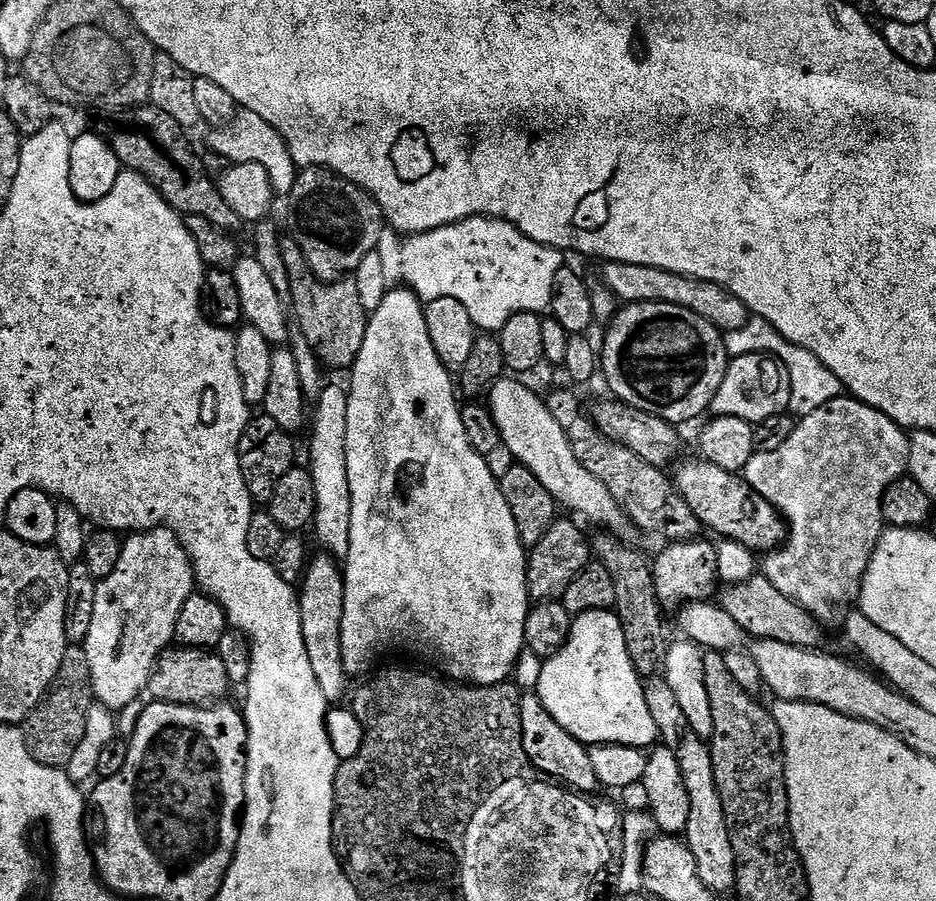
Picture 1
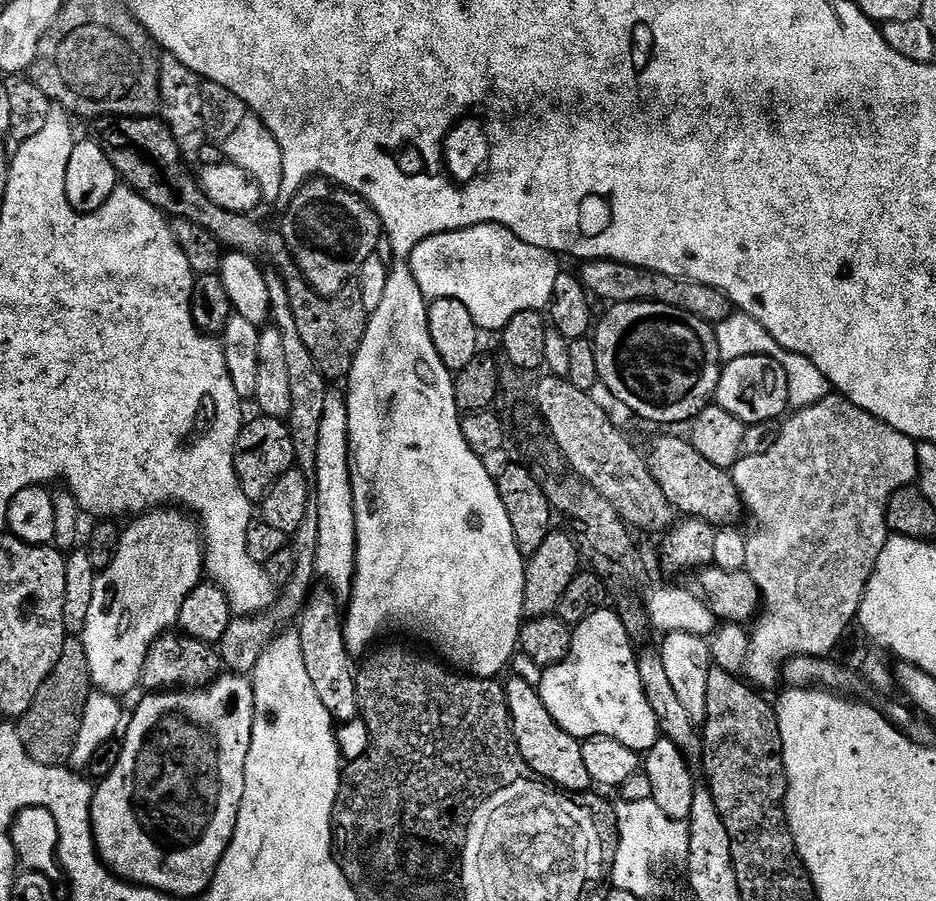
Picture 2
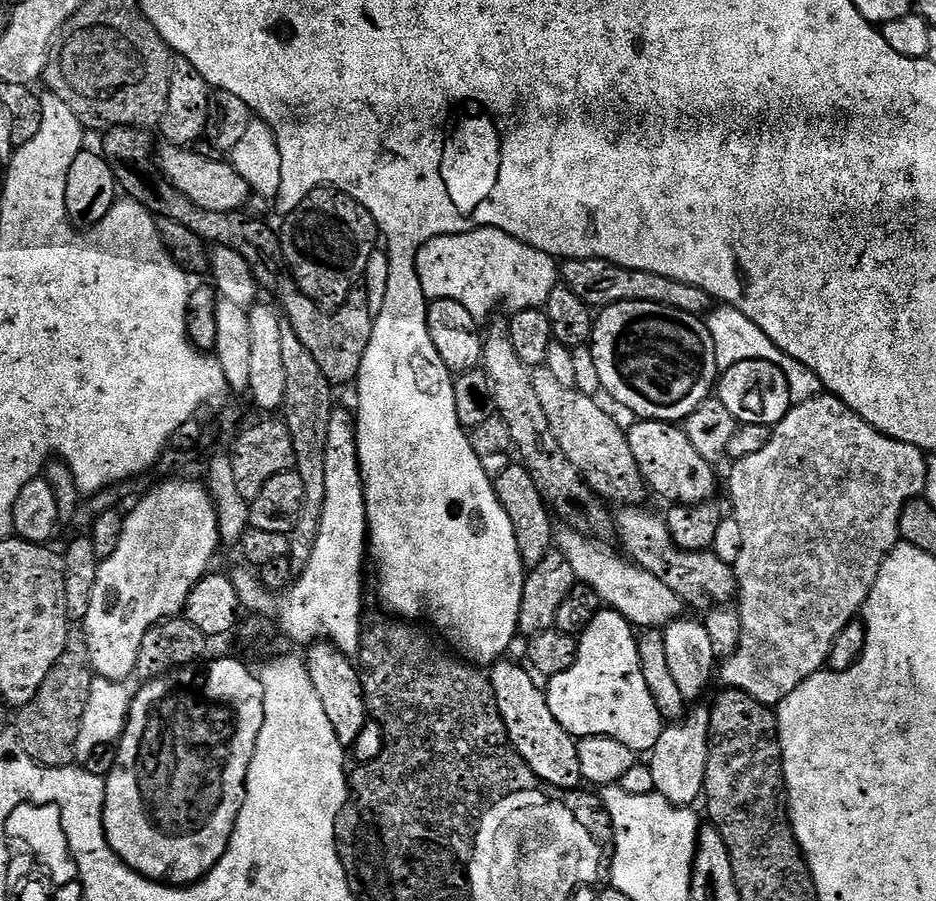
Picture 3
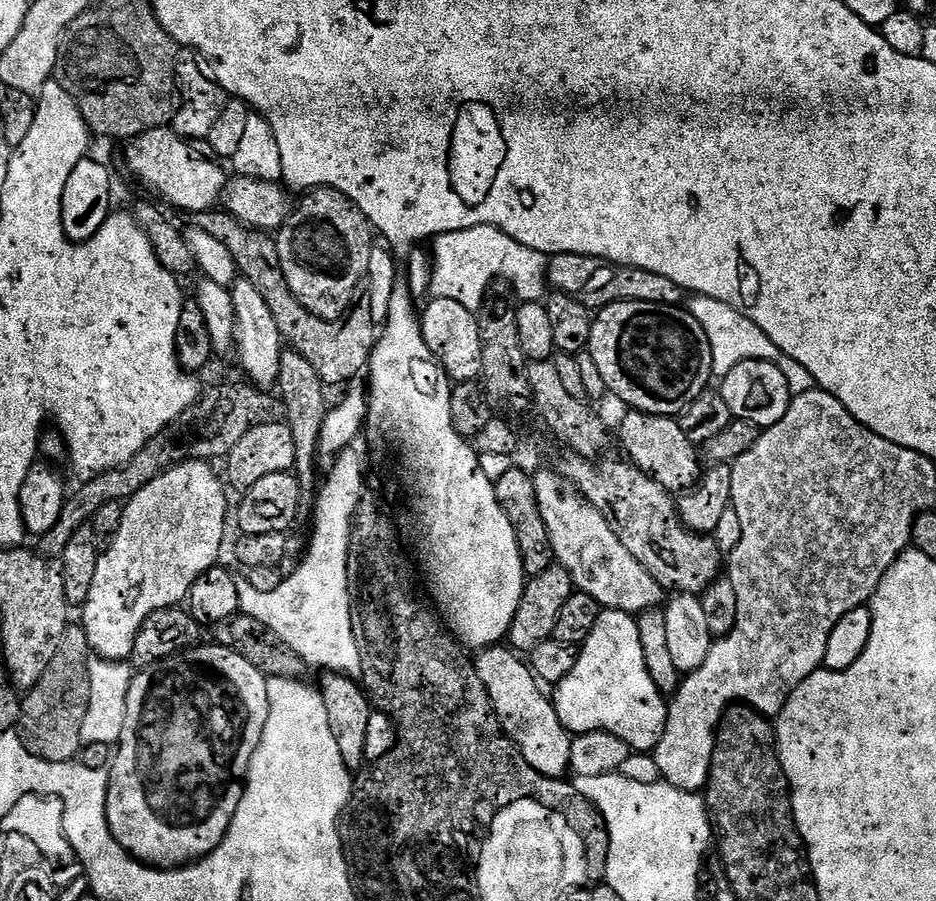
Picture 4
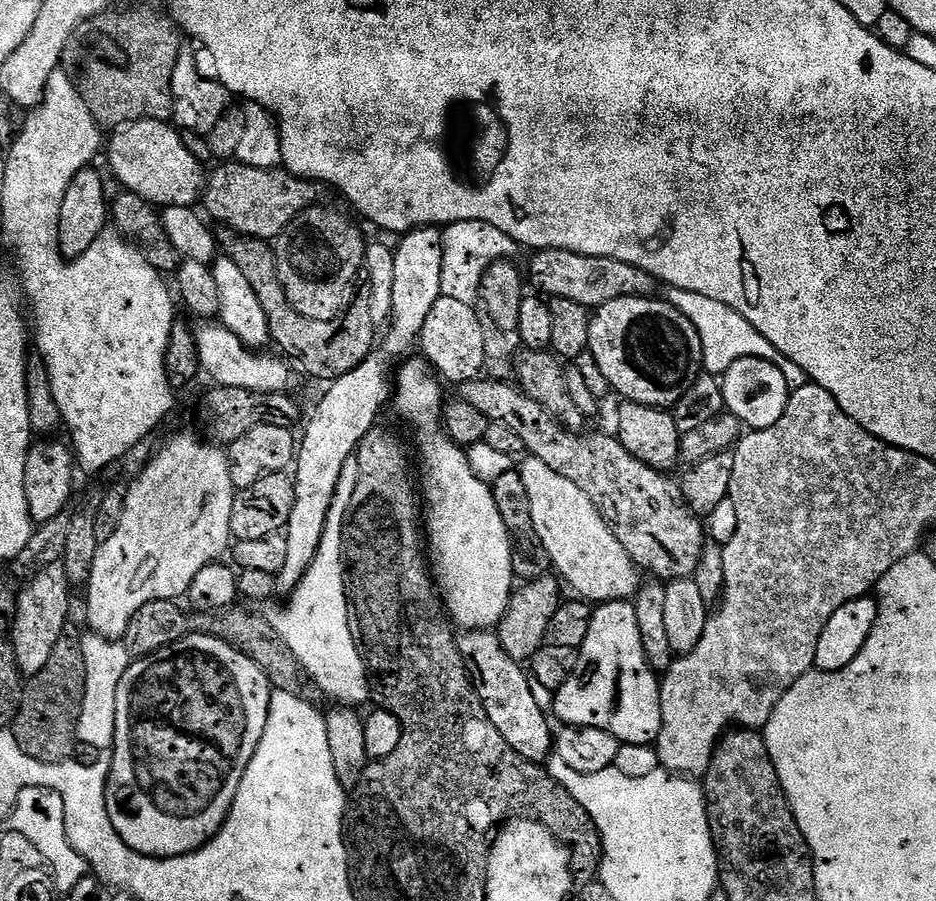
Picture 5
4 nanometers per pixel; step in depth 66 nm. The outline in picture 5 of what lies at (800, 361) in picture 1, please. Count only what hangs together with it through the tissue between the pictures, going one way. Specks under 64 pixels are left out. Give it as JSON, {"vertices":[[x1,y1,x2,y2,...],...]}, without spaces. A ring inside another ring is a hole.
{"vertices":[[669,287,667,292,668,303,686,314,686,318,690,318,694,330,698,330,698,338,702,338,704,372,707,375,720,378,726,370,730,370,730,366,734,366,734,362,742,358,762,358,782,370,789,389,795,390,810,383,802,366,798,366,798,362,790,362,790,358,770,346,770,342,762,338,762,334,758,334,758,330,754,330,754,326,750,326,750,322,746,322,746,318,742,318,738,310,730,310,730,306,722,306,722,302,714,302,714,298,706,298,702,294,694,294,681,288]]}

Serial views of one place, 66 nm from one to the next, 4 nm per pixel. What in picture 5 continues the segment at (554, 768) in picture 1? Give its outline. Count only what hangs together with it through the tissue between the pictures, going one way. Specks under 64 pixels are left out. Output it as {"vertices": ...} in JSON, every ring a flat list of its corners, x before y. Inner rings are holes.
{"vertices":[[492,630,461,631,456,645,466,662,466,670,472,674,472,683,482,706,490,722,494,722,494,730,498,730,522,758,533,762,547,761,554,752,554,728,548,725,548,716,536,697,537,689,529,673,520,669,523,668,521,661,510,658,510,654,502,650,500,637]]}

